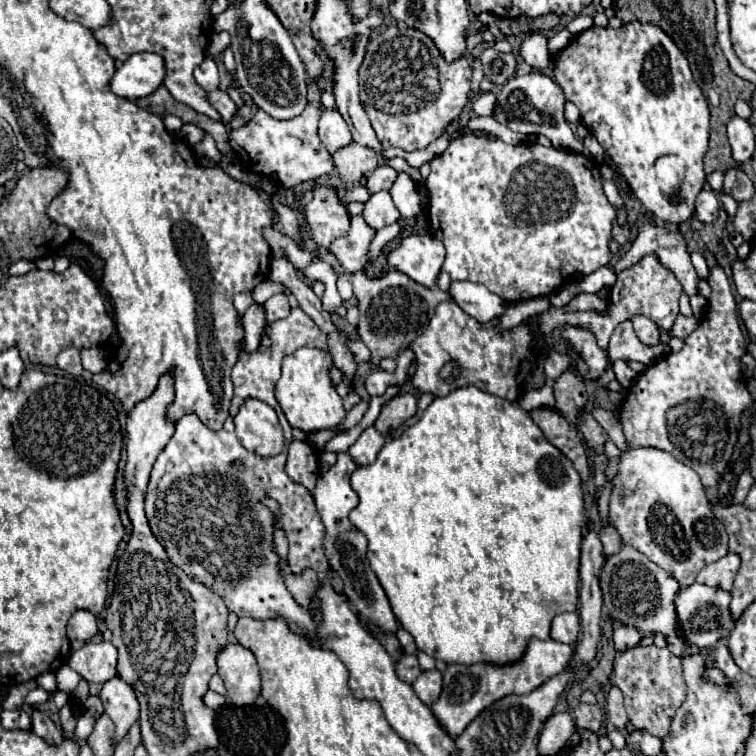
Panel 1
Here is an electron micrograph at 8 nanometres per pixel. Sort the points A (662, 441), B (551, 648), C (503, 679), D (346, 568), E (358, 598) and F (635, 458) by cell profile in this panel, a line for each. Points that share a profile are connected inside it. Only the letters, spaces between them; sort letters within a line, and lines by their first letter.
A
B C
D E
F

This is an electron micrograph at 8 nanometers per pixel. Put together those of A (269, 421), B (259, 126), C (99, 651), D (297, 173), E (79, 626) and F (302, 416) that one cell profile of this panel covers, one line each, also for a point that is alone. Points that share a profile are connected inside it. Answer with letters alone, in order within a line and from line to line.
A
B D
C
E
F

